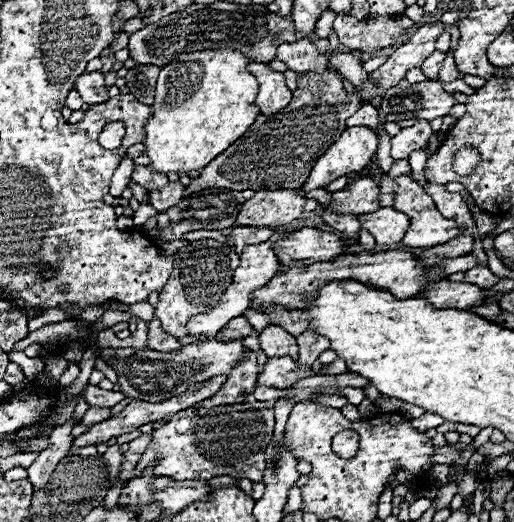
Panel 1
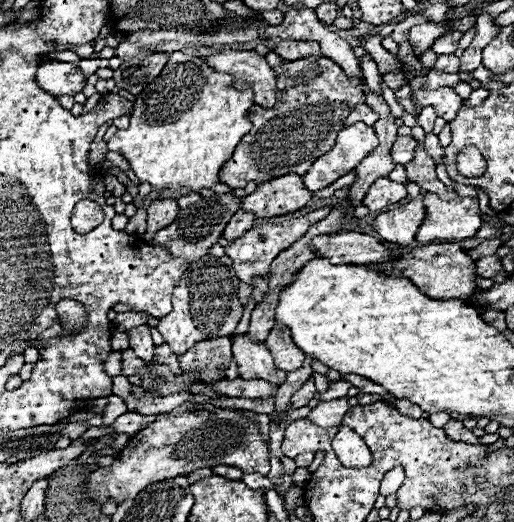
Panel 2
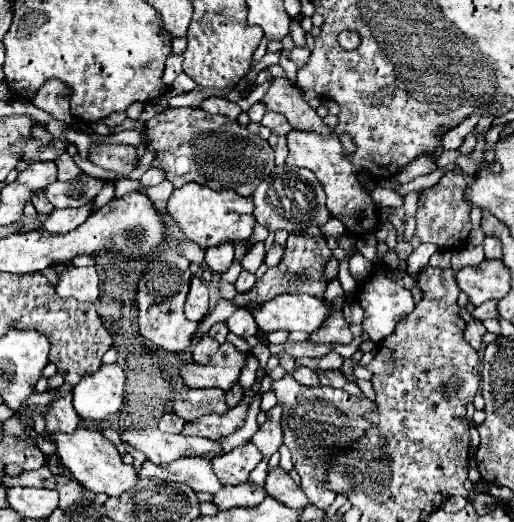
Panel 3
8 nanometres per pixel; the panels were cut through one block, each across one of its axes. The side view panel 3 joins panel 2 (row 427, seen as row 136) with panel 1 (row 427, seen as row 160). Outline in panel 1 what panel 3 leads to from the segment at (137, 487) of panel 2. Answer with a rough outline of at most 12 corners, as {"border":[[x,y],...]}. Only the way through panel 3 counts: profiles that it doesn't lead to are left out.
{"border":[[256,352],[152,432],[134,474],[262,482],[274,408]]}

